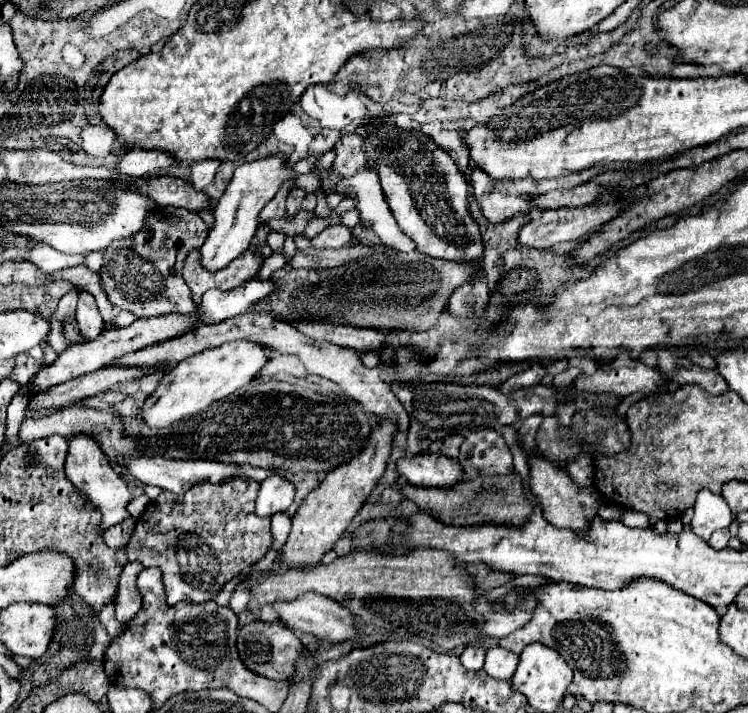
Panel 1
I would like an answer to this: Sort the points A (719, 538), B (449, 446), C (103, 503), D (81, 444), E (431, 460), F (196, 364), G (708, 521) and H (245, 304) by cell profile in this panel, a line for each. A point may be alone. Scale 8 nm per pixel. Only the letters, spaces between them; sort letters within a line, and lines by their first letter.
A
B
C D
E
F
G
H

